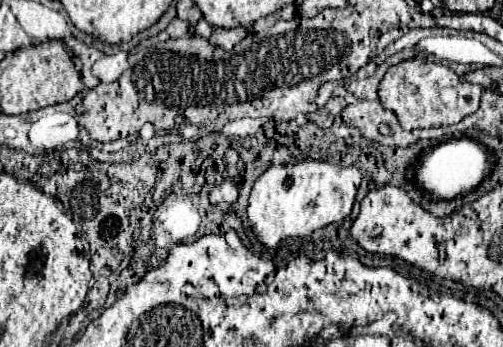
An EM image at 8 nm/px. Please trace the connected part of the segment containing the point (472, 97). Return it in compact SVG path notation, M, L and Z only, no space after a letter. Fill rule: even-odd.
M421 58L391 66L379 86L383 108L391 110L405 130L459 124L465 116L473 114L479 108L481 94L483 88L479 88L479 84L465 82L451 68Z

